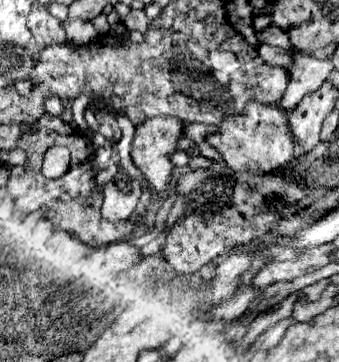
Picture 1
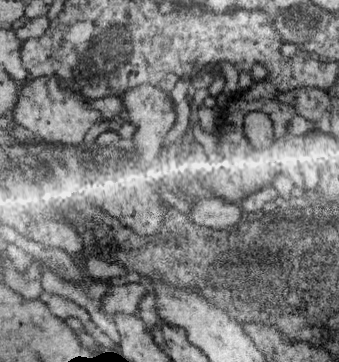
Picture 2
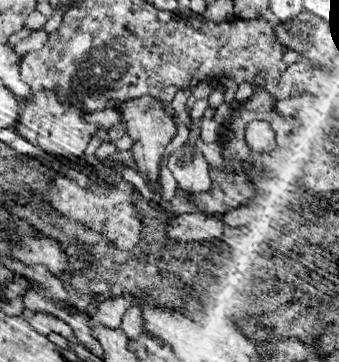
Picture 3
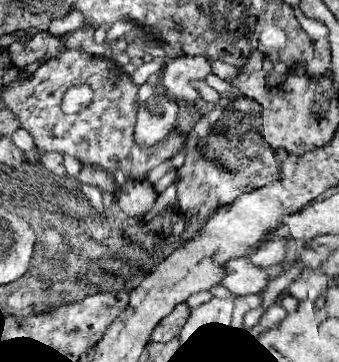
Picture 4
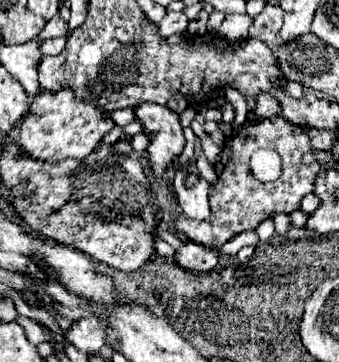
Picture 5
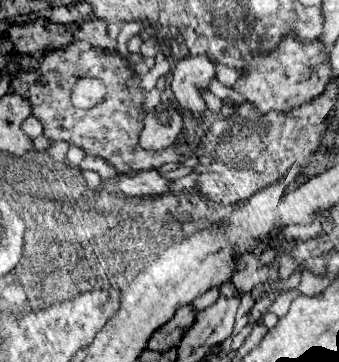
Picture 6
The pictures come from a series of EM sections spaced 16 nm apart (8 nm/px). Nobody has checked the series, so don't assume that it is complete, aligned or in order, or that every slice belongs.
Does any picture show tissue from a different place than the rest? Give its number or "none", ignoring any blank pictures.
none

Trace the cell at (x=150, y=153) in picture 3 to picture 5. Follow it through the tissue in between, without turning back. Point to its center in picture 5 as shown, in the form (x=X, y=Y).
(x=162, y=127)

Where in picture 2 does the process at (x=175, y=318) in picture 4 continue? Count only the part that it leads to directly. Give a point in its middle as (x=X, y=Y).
(x=172, y=340)

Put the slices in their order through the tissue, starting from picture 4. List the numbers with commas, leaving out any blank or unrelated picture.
4, 6, 5, 1, 2, 3

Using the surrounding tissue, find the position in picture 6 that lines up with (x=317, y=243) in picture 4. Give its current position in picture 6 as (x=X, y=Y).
(x=290, y=232)

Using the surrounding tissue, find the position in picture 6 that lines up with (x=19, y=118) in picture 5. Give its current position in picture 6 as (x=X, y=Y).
(x=333, y=69)

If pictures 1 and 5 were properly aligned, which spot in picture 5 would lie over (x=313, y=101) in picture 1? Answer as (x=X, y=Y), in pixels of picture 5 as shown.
(x=9, y=86)

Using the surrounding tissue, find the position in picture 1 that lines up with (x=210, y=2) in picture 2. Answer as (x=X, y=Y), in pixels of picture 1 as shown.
(x=91, y=33)

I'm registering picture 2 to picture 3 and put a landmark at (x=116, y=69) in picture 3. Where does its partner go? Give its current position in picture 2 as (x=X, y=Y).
(x=117, y=57)

